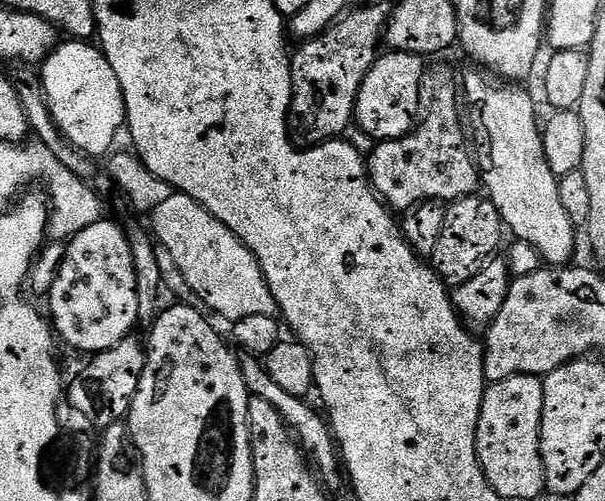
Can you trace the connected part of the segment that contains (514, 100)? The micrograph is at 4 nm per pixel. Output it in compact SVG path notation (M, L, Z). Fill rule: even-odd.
M481 68L472 69L465 74L463 94L477 105L485 146L489 149L483 170L484 193L493 201L502 223L516 241L534 246L542 263L553 268L564 266L572 259L569 257L577 246L578 231L559 200L559 179L551 172L543 152L542 127L539 118L537 122L533 98L521 87L524 85L498 78Z

